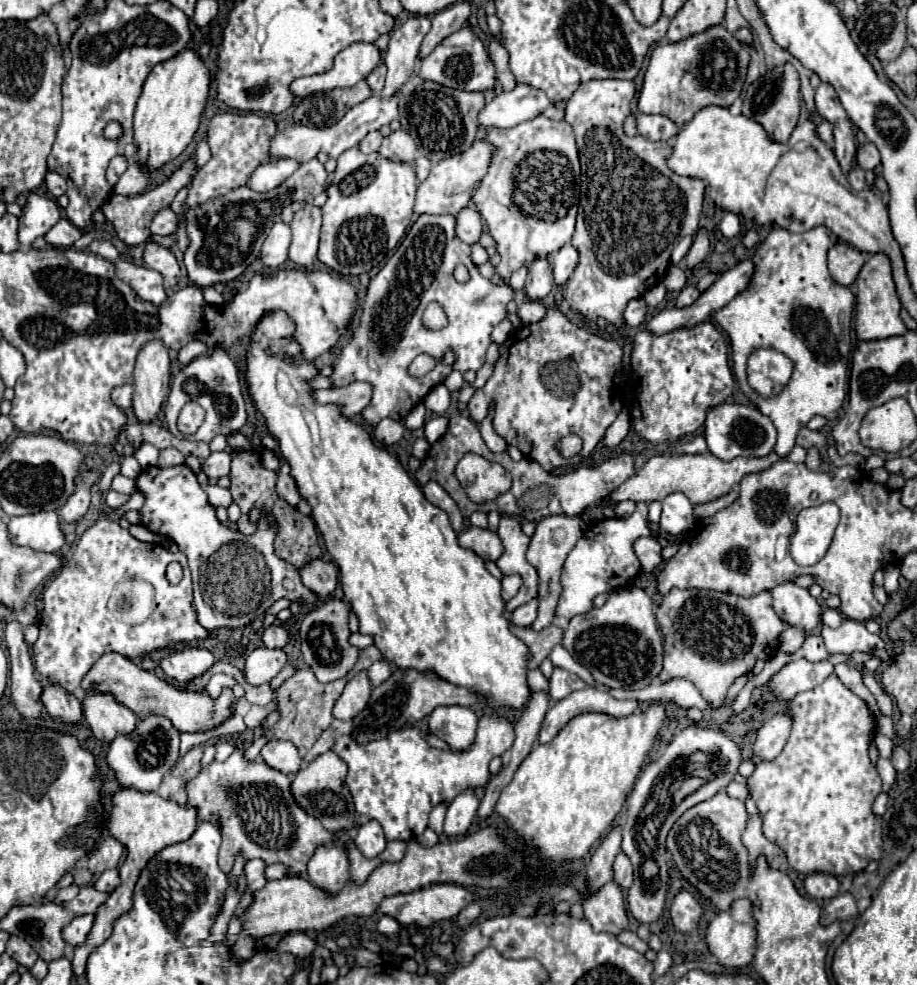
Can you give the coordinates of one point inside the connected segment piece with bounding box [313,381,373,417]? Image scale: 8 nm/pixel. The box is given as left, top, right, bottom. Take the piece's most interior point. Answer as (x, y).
(354, 397)

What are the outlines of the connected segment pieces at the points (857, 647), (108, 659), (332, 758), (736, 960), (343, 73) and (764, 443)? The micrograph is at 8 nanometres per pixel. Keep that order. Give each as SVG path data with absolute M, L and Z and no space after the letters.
M843 619L843 623L837 629L831 629L823 625L823 641L831 655L839 653L853 653L853 651L871 651L881 649L885 643L879 635L873 635L865 629L863 623L853 619Z
M105 653L85 675L81 687L83 689L97 687L101 691L109 691L117 697L117 701L125 703L135 715L139 715L139 717L145 717L149 713L165 715L173 721L173 725L179 731L189 731L189 733L211 731L211 729L219 727L225 719L229 719L233 715L233 703L237 701L229 687L225 687L217 699L211 699L207 691L179 689L173 683L167 683L165 679L157 677L155 671L145 671L135 661L125 659L119 653Z
M327 751L317 759L313 759L307 767L303 767L291 781L293 799L297 799L299 807L305 813L317 817L327 831L353 829L355 807L353 807L349 787L345 783L345 775L347 775L347 763L335 751Z
M741 897L729 905L727 911L721 911L715 915L715 919L709 923L707 929L707 945L709 951L719 959L721 965L729 969L739 969L747 967L755 955L755 945L757 945L757 931L755 931L755 917L751 909L751 901L747 897Z
M353 43L335 57L331 71L313 77L301 77L291 83L291 91L297 97L316 92L326 92L335 87L353 87L359 79L365 79L381 63L381 51L375 43Z
M721 403L709 407L705 415L705 441L709 451L721 459L731 461L735 457L765 457L773 451L777 431L769 417L761 415L761 411L753 405L737 405L737 403Z

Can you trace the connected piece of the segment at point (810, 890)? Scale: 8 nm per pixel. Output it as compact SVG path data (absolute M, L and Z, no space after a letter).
M811 873L805 877L803 887L807 895L815 899L831 899L839 893L839 881L835 875L825 875L825 873Z

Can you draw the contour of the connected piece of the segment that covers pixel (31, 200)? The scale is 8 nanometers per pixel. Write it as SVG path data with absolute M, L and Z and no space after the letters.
M37 193L27 195L27 205L19 217L19 247L29 249L37 237L43 237L57 221L61 219L59 205L53 199L47 199Z

